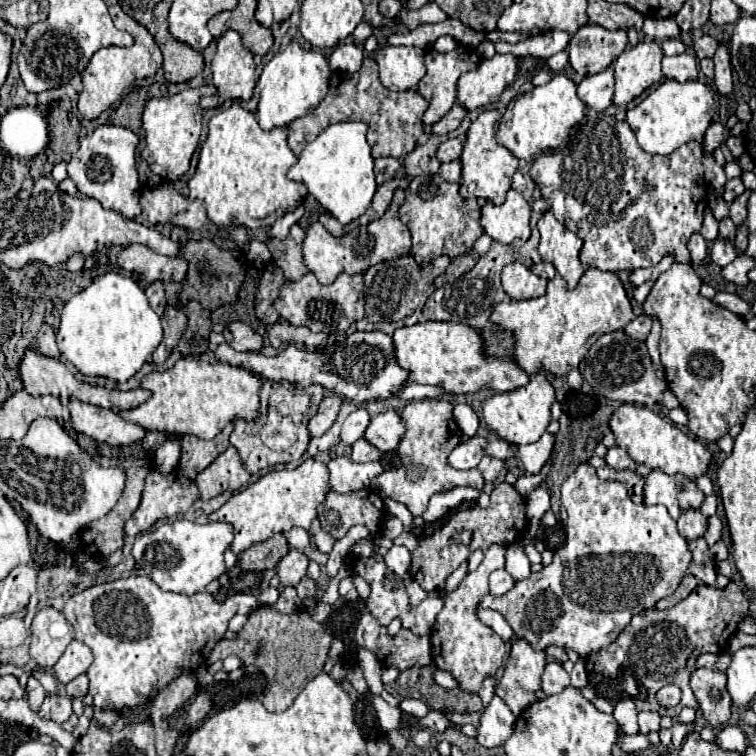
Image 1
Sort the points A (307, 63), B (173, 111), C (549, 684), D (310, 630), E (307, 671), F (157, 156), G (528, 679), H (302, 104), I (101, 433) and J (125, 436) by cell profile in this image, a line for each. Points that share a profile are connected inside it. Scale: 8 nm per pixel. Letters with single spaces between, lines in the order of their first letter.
A H
B F
C
D E
G
I J

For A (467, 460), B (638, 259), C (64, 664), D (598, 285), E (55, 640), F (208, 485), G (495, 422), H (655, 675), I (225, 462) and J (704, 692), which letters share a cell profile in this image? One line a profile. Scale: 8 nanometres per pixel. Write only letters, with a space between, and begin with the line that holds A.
A
B
C
D
E
F I
G
H
J

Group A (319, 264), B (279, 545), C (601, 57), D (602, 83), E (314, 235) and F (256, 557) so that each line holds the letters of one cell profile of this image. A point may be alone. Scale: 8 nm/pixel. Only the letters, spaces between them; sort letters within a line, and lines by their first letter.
A E
B F
C
D

